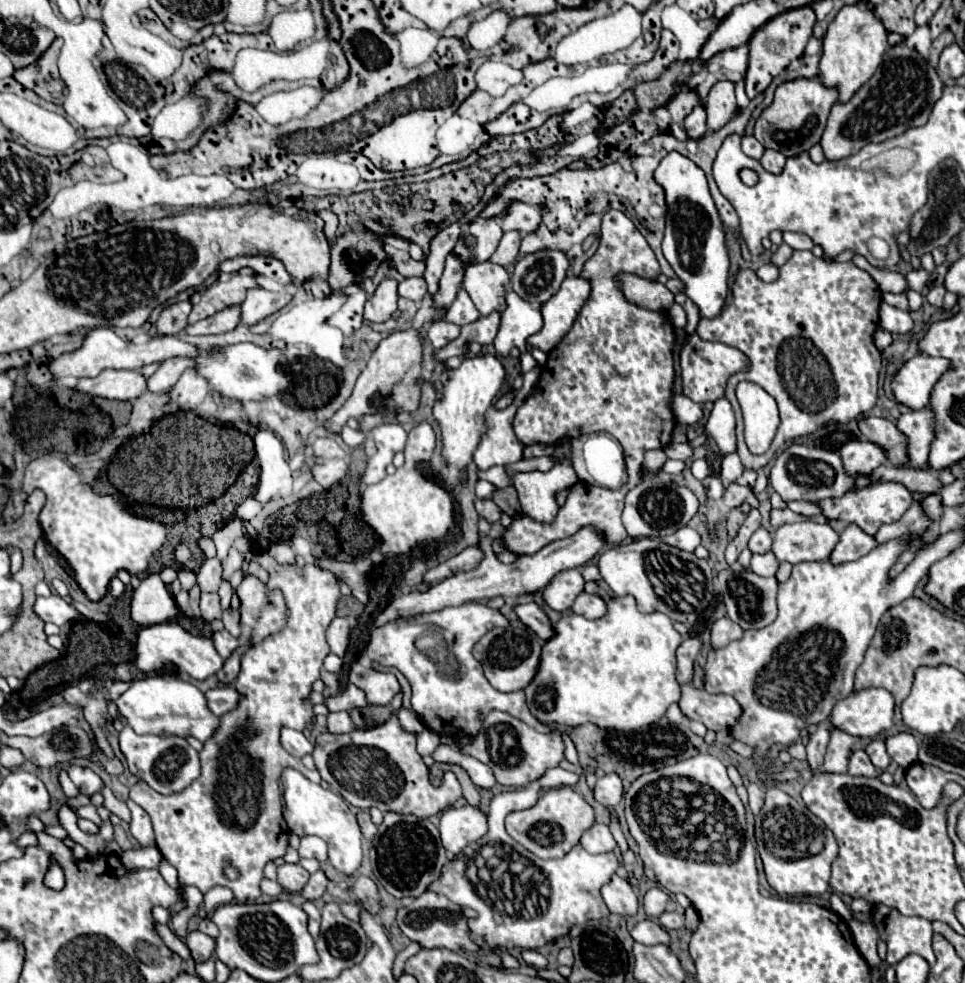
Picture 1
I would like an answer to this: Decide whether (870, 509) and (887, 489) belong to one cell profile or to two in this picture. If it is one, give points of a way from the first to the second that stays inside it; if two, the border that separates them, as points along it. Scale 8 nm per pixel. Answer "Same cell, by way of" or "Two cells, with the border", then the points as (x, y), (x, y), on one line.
Same cell, by way of (879, 499)

